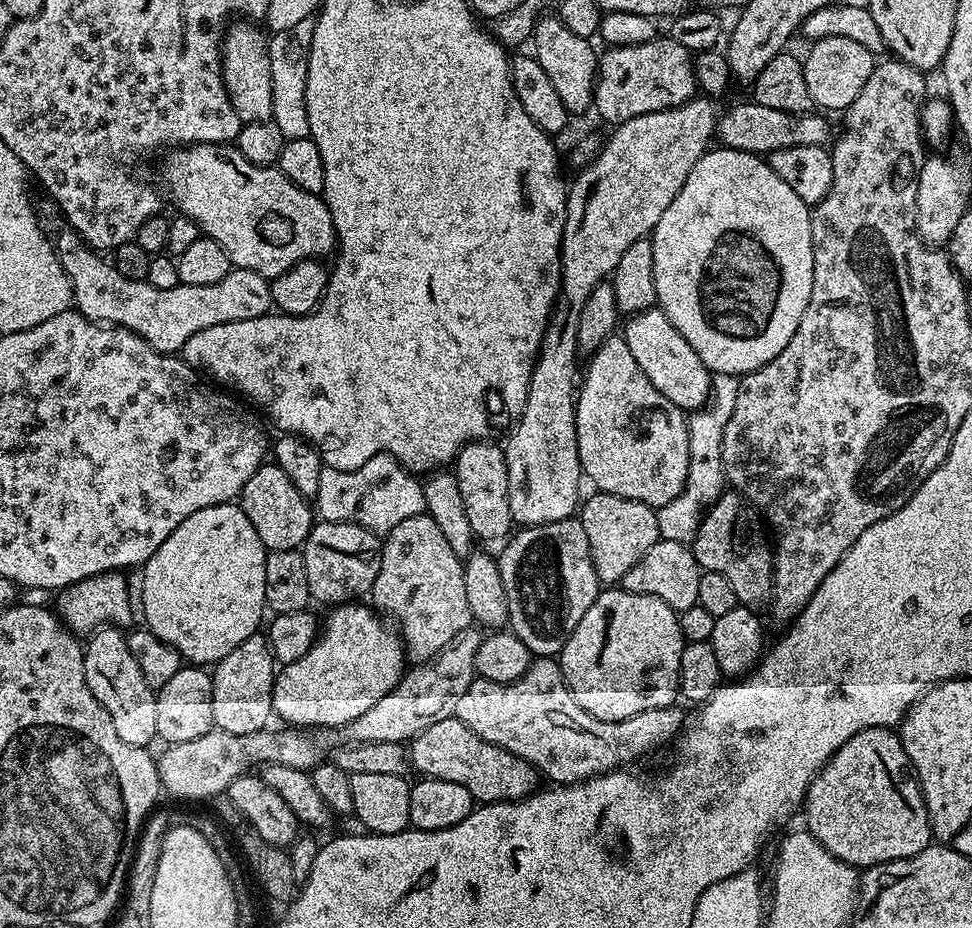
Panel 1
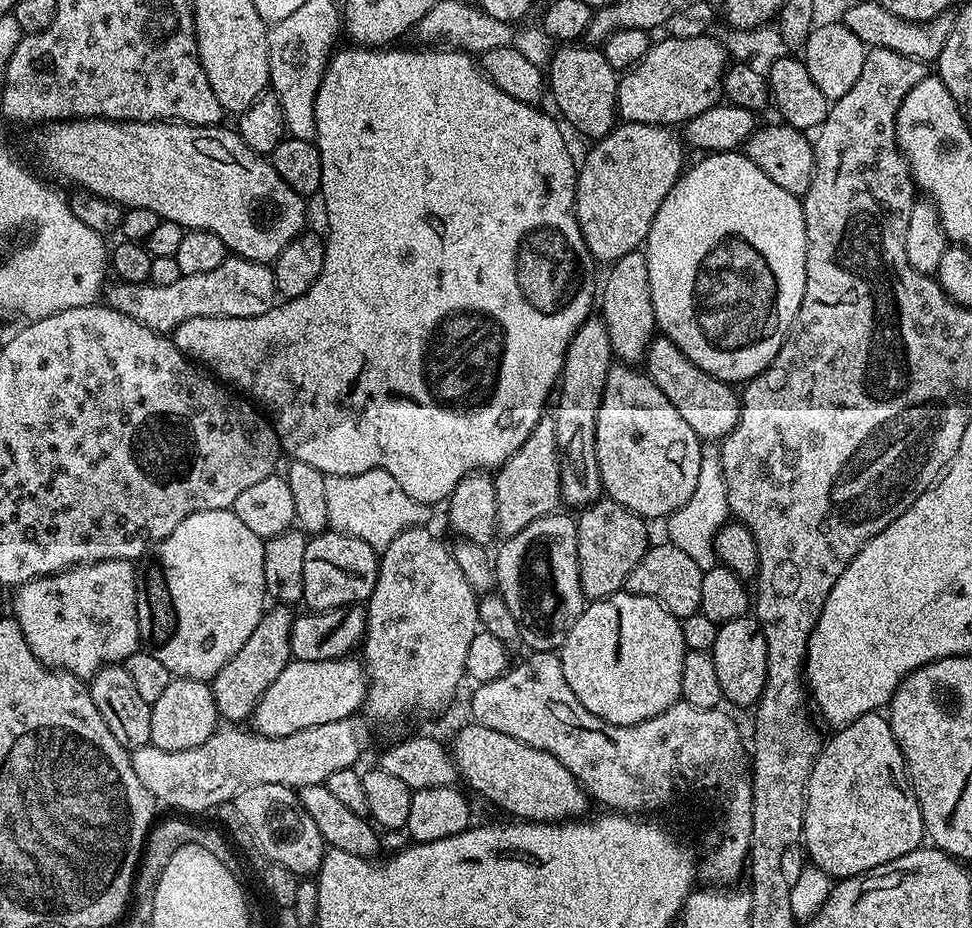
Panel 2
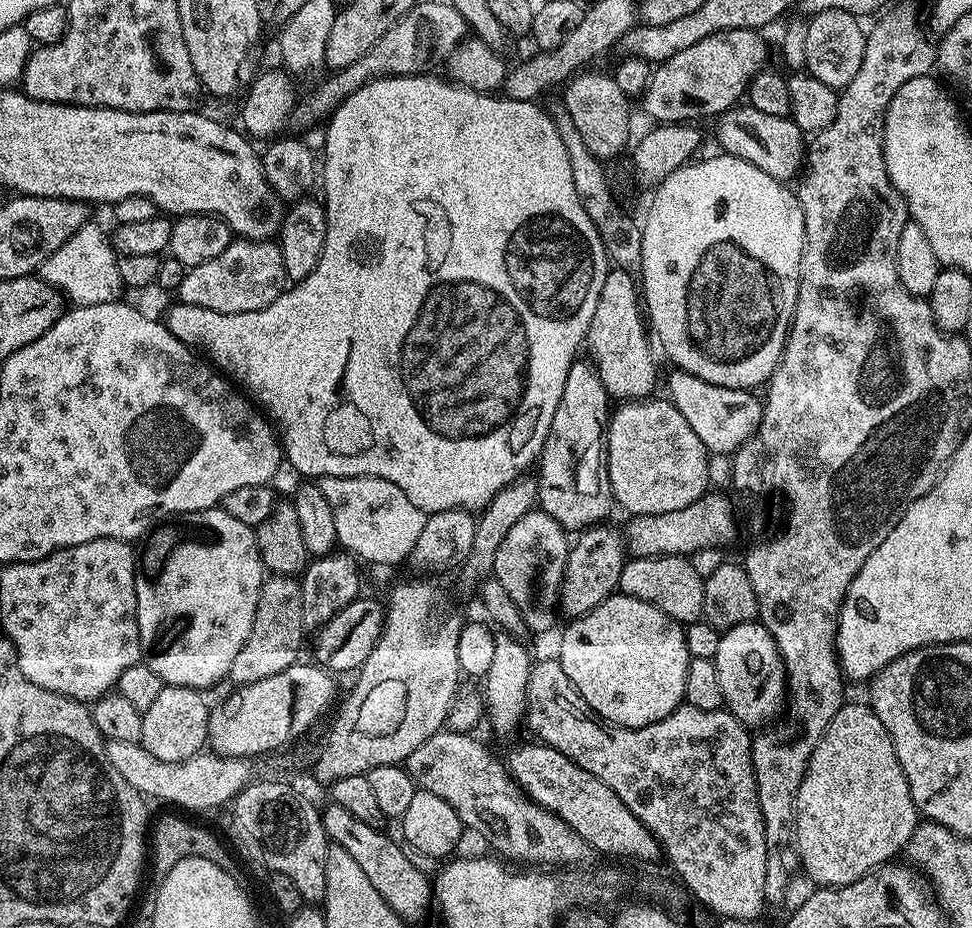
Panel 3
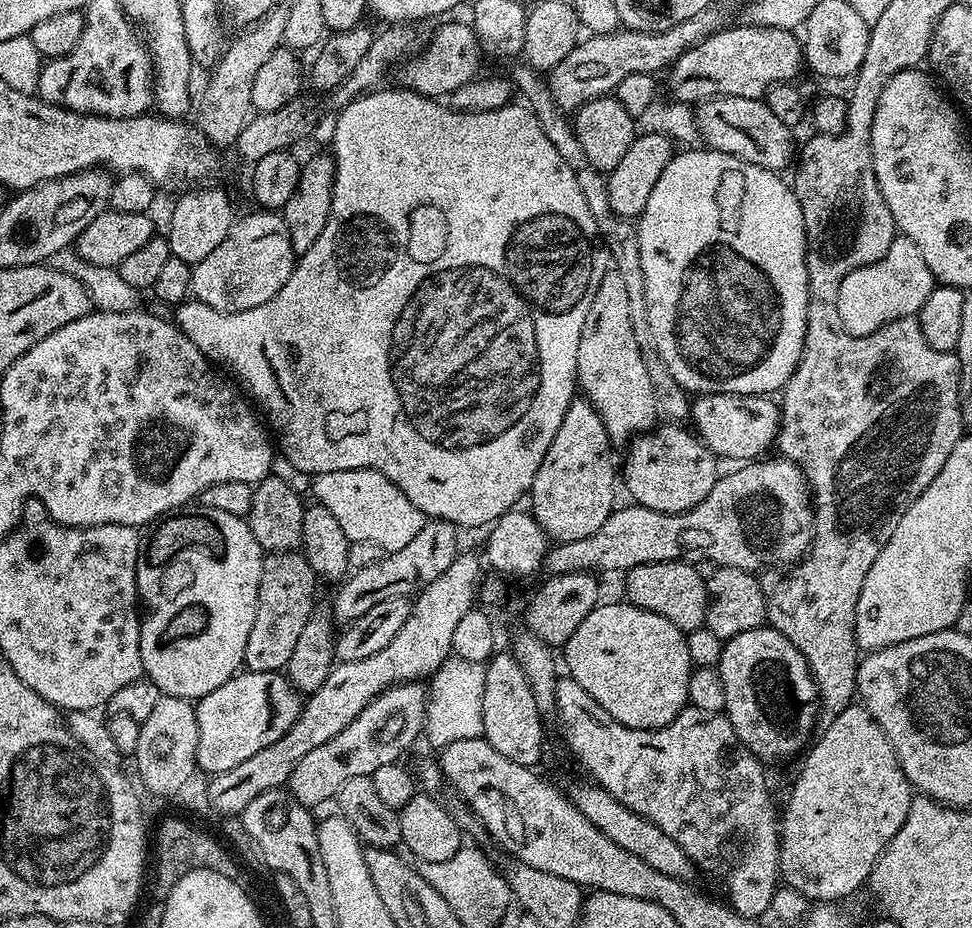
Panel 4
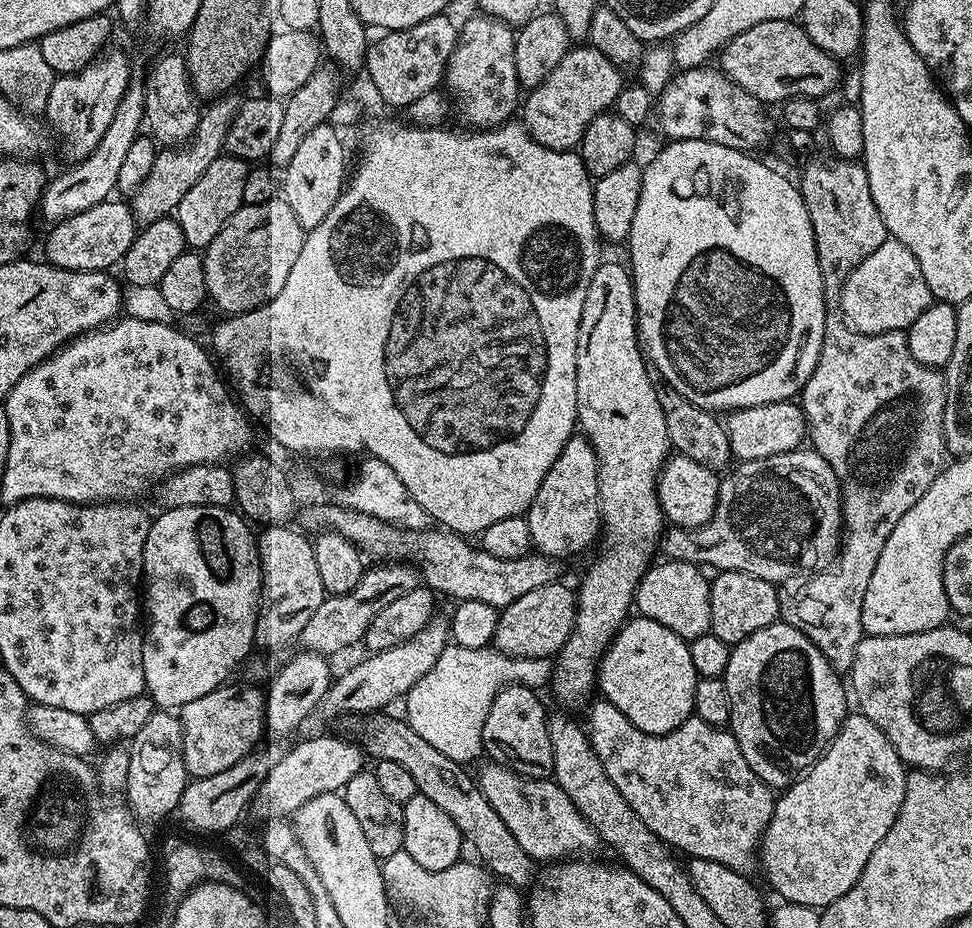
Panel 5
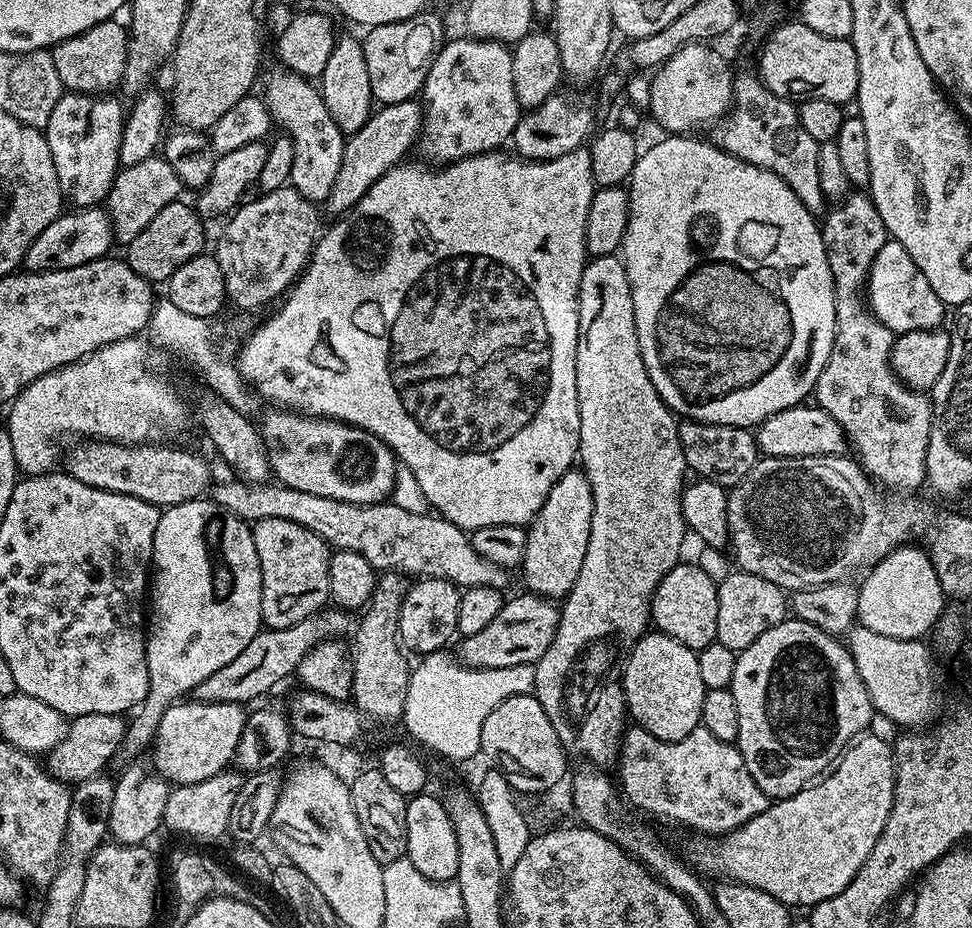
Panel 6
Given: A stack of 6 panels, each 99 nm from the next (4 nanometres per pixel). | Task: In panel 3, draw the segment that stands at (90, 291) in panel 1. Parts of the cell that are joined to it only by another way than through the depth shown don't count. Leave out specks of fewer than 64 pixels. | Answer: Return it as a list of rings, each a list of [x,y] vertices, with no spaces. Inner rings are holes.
[[[236,238],[226,246],[226,250],[222,250],[222,254],[218,254],[218,258],[210,258],[210,262],[202,262],[202,266],[185,271],[178,289],[178,300],[182,304],[202,306],[222,314],[257,312],[280,297],[287,280],[279,243]]]

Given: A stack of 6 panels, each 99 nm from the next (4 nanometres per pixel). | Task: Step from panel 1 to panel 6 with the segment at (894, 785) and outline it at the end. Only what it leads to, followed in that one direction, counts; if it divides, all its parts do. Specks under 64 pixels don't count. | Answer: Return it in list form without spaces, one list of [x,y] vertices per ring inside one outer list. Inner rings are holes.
[[[868,735],[857,736],[827,774],[798,794],[769,803],[767,810],[741,828],[725,836],[692,838],[696,840],[688,844],[687,863],[705,877],[721,876],[724,882],[754,886],[774,894],[778,902],[797,904],[803,910],[842,894],[862,870],[862,862],[870,858],[894,802],[893,745],[880,736]]]

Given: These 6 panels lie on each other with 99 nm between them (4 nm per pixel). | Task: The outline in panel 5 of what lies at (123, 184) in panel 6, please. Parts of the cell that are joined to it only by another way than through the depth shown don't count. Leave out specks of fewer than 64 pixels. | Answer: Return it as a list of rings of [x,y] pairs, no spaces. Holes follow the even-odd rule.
[[[225,94],[213,99],[209,103],[212,105],[201,111],[198,130],[186,146],[168,146],[157,151],[150,174],[146,174],[144,181],[130,196],[130,207],[137,222],[146,225],[175,213],[178,202],[182,202],[182,198],[190,191],[190,186],[194,186],[194,182],[198,182],[198,178],[206,174],[210,162],[214,162],[224,152],[230,122],[240,109],[241,103],[241,97],[236,97],[236,94]]]

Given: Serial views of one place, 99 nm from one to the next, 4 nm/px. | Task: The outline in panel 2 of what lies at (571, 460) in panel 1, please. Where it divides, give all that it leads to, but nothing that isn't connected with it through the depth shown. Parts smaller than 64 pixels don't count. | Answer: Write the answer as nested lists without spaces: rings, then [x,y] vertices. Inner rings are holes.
[[[617,123],[611,132],[599,137],[581,159],[576,173],[576,221],[593,261],[611,262],[627,252],[635,252],[647,241],[654,218],[676,181],[682,175],[685,145],[671,127],[663,124]],[[551,415],[540,417],[530,438],[518,446],[518,450],[494,476],[496,482],[496,527],[501,537],[518,534],[530,522],[557,511],[560,499],[560,455],[556,422]]]

